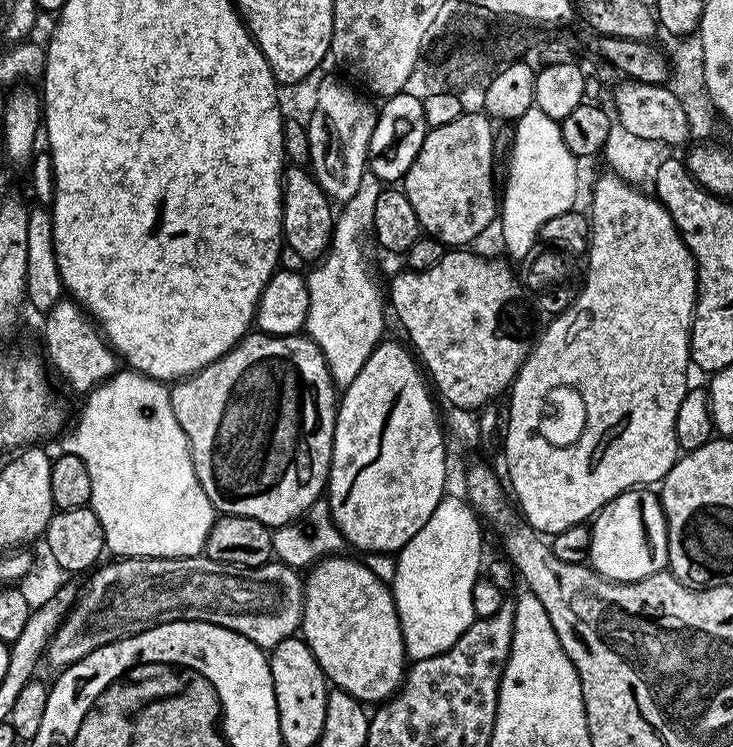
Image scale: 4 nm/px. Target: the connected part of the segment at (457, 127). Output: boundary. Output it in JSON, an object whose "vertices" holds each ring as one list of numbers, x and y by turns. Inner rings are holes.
{"vertices":[[472,110,465,111,463,116,454,118,454,122,450,122,447,126,438,126,437,128,429,128,426,138,422,142,422,150,418,150,418,158,414,158,414,162,410,166,410,170,405,174,402,181,402,190,406,194,406,198,410,198,410,206,414,206,414,214,418,214,418,222,420,223,420,231,423,235,433,236,435,240,440,240,449,249,456,250,461,246,468,246,471,240,476,240,488,227,495,225,498,220,498,184,496,188,496,180,492,177,492,163,497,163,498,157,494,154,494,124,491,119,483,111]]}

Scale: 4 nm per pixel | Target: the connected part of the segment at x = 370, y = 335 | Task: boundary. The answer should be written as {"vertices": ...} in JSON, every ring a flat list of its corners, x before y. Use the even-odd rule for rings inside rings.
{"vertices":[[367,169,362,174,356,194,341,205,333,219,326,255,306,276,310,290,306,335,322,350,332,381,340,390,348,388,350,382,358,378,362,366,366,366,366,358,370,358,385,335,386,300,380,297,380,288,372,277,368,252,364,249,367,240,370,240,374,209,383,191,384,182]]}

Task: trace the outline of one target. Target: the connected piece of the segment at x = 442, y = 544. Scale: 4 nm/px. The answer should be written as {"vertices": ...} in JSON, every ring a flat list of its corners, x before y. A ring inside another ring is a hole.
{"vertices":[[445,495,426,526,395,557,396,573,390,581,392,601,400,619,404,651,412,662,450,650,474,619,472,587,481,575,482,524,467,499,457,496]]}

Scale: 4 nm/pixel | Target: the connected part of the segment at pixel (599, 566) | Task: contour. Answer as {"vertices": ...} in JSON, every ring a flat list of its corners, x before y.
{"vertices":[[637,486,623,492,596,513,590,527,592,537,586,560,593,571,605,580,615,580,618,584,633,584,635,580,665,571,668,563,668,523,660,505,660,497,651,487]]}

